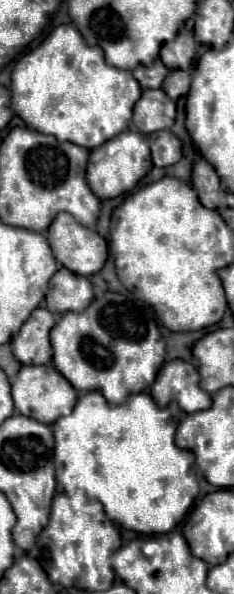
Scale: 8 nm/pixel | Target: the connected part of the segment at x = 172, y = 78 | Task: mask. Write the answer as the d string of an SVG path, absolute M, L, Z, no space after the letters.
M170 71L162 83L162 89L166 91L166 95L170 95L170 99L178 99L182 95L188 93L190 89L190 73L188 71Z

